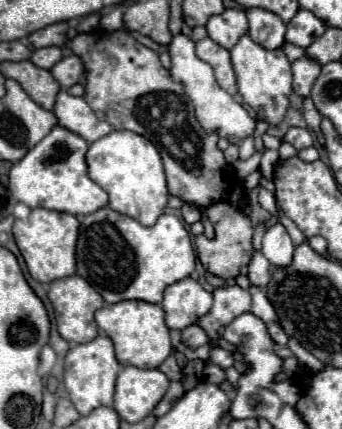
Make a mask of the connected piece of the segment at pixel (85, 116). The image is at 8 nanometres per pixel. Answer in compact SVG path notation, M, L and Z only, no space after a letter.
M67 90L59 92L53 112L57 114L61 126L73 130L75 134L81 134L89 144L113 130L113 126L99 118L83 98L71 96Z

